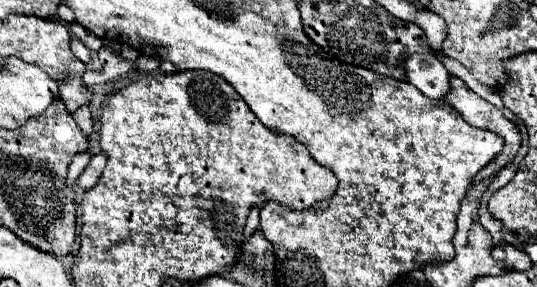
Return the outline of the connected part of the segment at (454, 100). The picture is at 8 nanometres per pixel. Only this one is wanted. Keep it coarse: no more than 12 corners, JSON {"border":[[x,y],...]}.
{"border":[[450,76],[446,100],[468,124],[506,140],[474,182],[496,174],[520,150],[520,130],[498,108]]}

